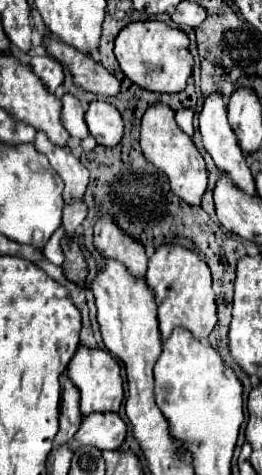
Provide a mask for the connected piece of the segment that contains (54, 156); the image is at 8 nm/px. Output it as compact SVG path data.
M42 132L36 134L34 146L40 154L44 154L50 160L50 166L54 168L54 172L64 180L66 204L82 200L88 188L88 170L80 164L80 160L74 158L70 150L50 144Z

